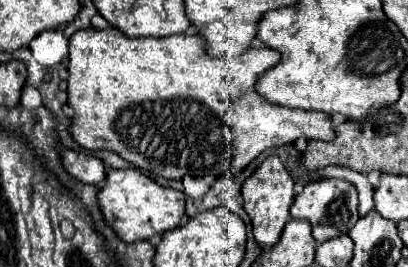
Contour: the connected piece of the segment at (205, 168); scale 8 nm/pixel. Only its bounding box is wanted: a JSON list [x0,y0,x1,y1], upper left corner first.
[67,28,335,180]

